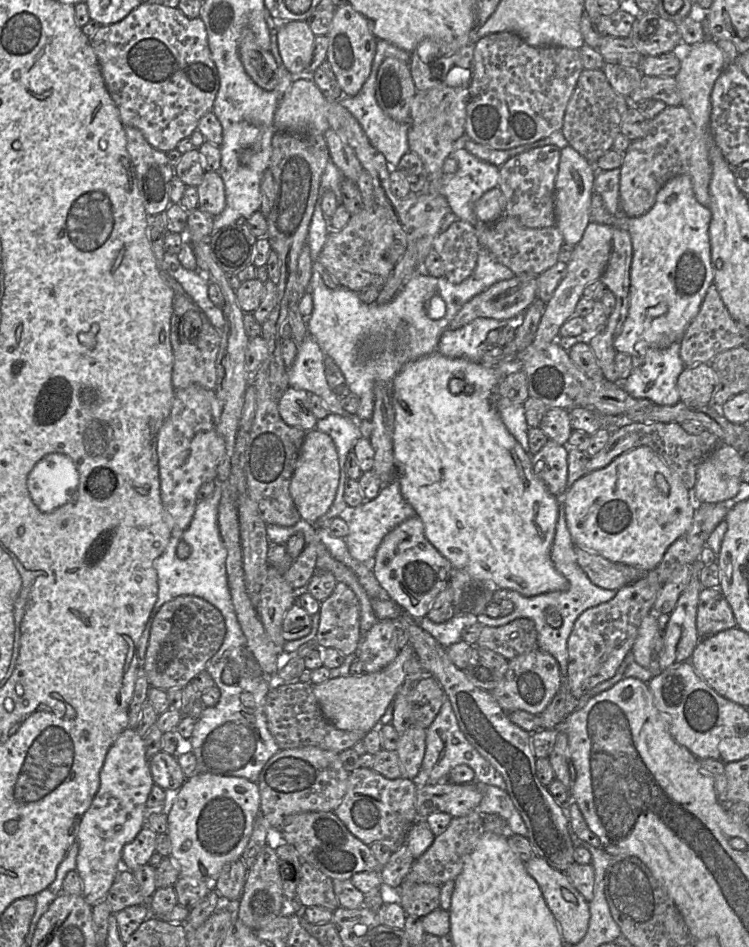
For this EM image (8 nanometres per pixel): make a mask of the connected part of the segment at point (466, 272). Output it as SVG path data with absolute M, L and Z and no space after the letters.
M460 219L454 221L445 232L439 233L433 243L433 250L439 254L444 264L444 277L453 284L463 282L473 273L480 249L476 227Z

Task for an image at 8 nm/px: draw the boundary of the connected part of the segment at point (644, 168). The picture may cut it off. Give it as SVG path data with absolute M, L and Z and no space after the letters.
M666 106L649 121L648 133L632 141L623 154L620 167L620 210L628 217L640 217L649 211L656 201L659 190L671 178L688 175L696 200L703 206L709 205L709 184L712 168L708 150L689 112L683 106Z

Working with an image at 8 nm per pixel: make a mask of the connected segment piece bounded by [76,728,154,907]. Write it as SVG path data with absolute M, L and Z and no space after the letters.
M125 729L110 747L100 772L100 787L80 823L77 844L76 871L83 881L83 898L92 907L106 899L121 869L122 851L147 824L147 800L154 785L150 759L146 756L144 738L136 729Z

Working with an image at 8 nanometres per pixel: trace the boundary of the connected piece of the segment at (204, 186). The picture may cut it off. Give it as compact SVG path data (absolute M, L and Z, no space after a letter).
M218 171L205 172L203 180L197 186L198 208L216 217L226 206L226 192L223 179Z

